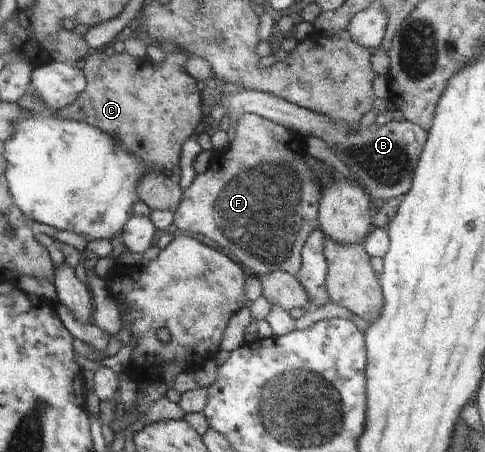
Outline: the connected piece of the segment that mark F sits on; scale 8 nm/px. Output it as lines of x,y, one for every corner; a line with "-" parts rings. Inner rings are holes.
254,113
239,114
235,120
235,124
232,125
229,140
230,147
226,147
218,155
212,156
207,170
204,173
198,173
194,177
192,184
186,189
184,200
174,212
173,228
187,230
188,232
192,232
192,234
204,234
204,236
212,238
212,240
218,244
220,250
225,250
226,254
230,257
234,257
236,262
242,262
242,266
246,265
248,270
253,272
253,276
258,278
274,271
284,271
290,273
292,276
296,276
301,270
301,253
306,245
306,240
308,240
312,234
312,230
314,230
316,224
318,224
318,200
321,200
320,188
318,188
318,184
316,184
316,180
314,180
314,176
312,176
310,166
304,162
302,154
296,152
296,150
292,150
292,146
290,146
290,144
302,144
302,140
298,140
296,131
293,131
289,127
283,127
280,123
265,119

